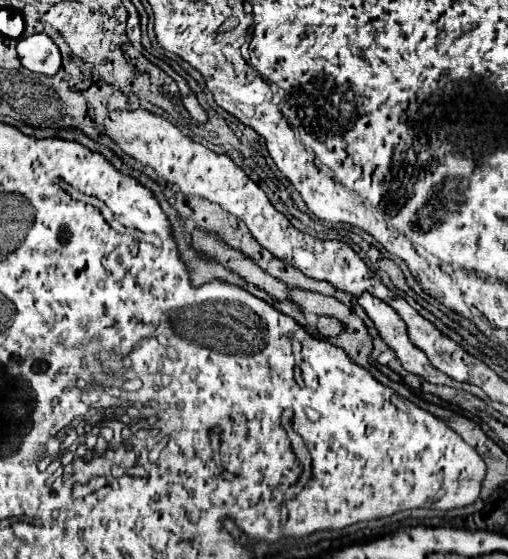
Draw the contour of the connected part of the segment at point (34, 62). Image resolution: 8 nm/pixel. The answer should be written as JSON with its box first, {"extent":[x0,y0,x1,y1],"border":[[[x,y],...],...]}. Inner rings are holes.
{"extent":[17,34,61,76],"border":[[[47,34],[21,36],[17,42],[17,56],[31,72],[53,76],[61,68],[61,52]]]}

